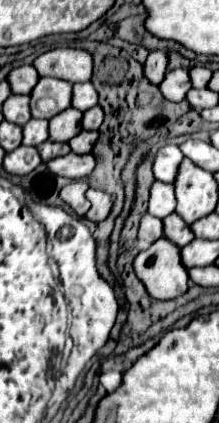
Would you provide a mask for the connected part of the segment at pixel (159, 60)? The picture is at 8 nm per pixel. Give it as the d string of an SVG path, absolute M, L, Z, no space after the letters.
M159 51L149 53L147 63L143 63L143 77L149 83L159 85L163 81L163 77L165 77L165 71L167 71L167 55L159 53Z

